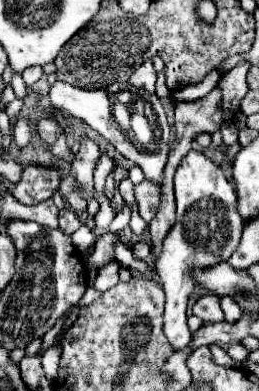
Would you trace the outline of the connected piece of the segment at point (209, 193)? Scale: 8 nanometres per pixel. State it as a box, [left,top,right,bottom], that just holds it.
[155,150,243,352]

